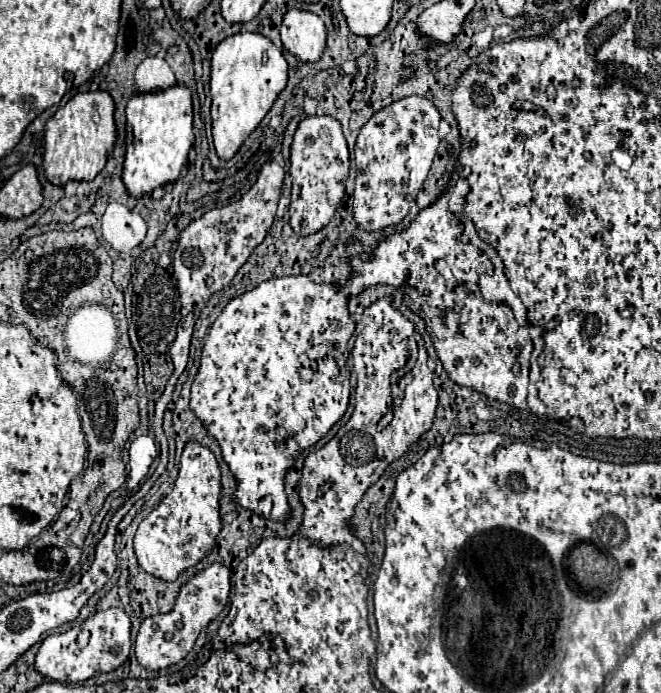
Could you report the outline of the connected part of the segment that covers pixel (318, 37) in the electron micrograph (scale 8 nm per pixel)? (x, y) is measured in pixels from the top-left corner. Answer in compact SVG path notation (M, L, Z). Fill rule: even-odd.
M288 10L280 28L284 48L300 62L316 62L326 46L324 22L306 10Z

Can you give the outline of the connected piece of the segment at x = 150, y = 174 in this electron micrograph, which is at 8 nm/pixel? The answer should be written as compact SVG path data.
M186 86L138 94L126 106L126 160L122 182L132 198L152 194L154 188L174 184L182 174L188 152L194 144L192 132L192 96Z

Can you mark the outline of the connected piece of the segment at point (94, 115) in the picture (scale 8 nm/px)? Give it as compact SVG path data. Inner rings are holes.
M82 92L76 94L64 108L48 120L44 130L44 174L54 186L64 186L68 180L94 180L106 166L114 150L114 100L108 92Z

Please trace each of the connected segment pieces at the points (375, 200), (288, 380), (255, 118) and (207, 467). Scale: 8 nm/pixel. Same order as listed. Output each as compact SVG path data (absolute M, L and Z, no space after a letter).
M420 96L402 98L376 112L358 134L356 142L356 188L352 214L356 226L380 234L388 226L396 226L414 206L414 200L430 172L438 148L440 112Z
M306 276L270 278L258 284L254 290L232 298L212 324L202 348L200 370L192 382L190 406L220 444L234 478L240 478L238 504L248 504L250 510L258 512L260 500L270 496L270 520L284 522L290 518L284 492L286 444L288 440L294 440L298 448L316 444L344 416L350 396L350 372L342 372L346 356L310 362L316 370L314 382L302 382L298 370L306 352L316 344L334 344L346 354L352 332L348 296L330 296L330 286L310 282Z
M234 34L218 44L210 62L212 140L220 160L230 160L286 88L288 62L262 34Z
M196 440L184 446L180 472L168 496L152 510L138 526L134 536L134 552L138 564L150 576L164 582L176 582L182 572L196 566L216 546L216 536L222 530L220 520L220 466L216 456Z

